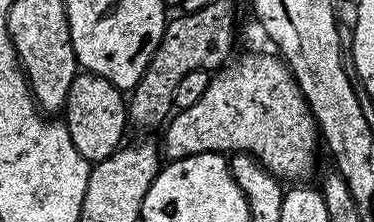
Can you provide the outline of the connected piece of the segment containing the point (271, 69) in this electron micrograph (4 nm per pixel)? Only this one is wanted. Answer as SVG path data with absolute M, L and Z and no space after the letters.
M278 54L272 55L243 55L235 64L224 66L218 73L212 74L209 89L205 89L205 93L193 105L189 105L189 109L184 111L176 110L170 116L169 122L165 129L167 132L163 135L163 143L161 142L161 151L168 160L184 159L185 157L193 157L197 153L209 153L217 151L220 153L234 153L243 151L246 155L252 155L270 175L275 175L280 181L307 181L311 174L315 171L315 150L321 147L321 136L319 128L315 125L315 118L311 116L310 109L307 108L307 102L303 100L301 89L297 85L297 81L291 75L291 68Z

